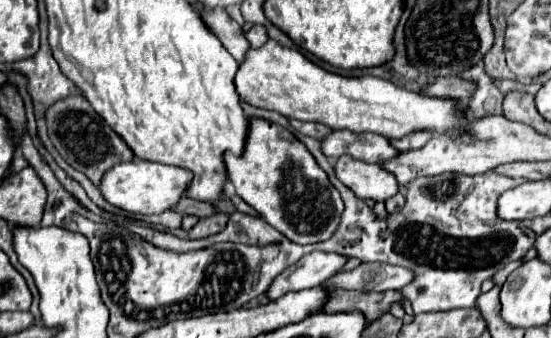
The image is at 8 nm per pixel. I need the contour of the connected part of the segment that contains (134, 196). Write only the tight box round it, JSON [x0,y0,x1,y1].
[99,158,193,214]

